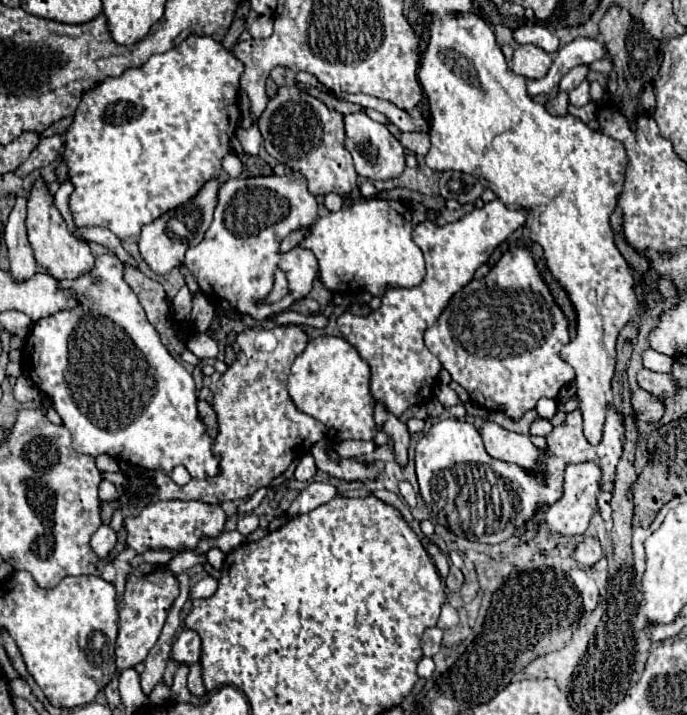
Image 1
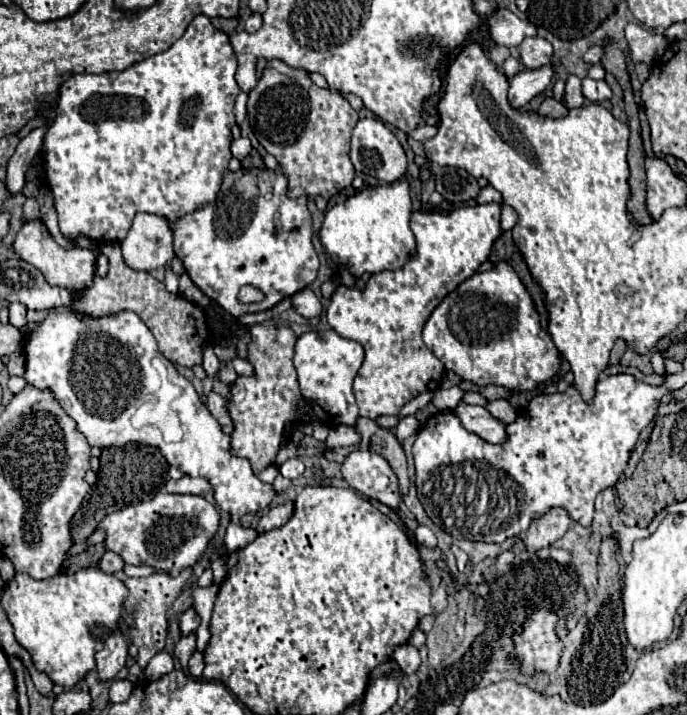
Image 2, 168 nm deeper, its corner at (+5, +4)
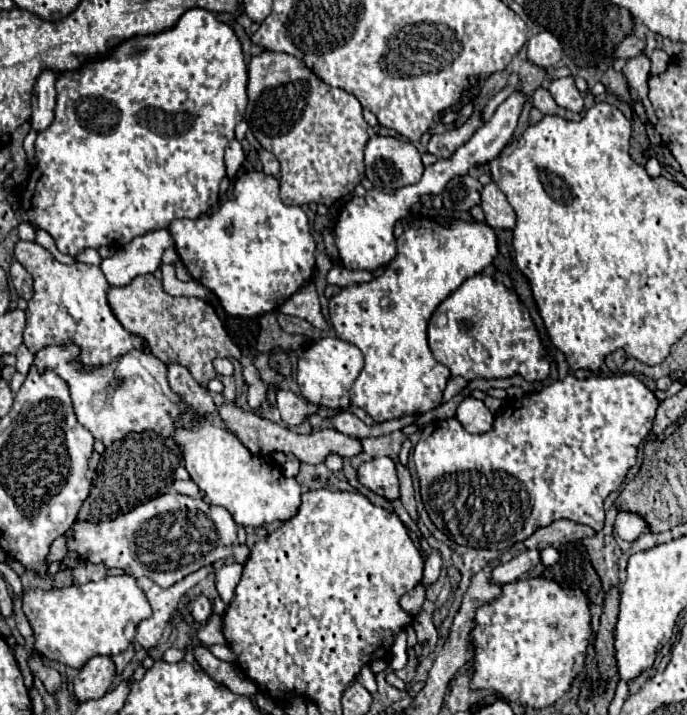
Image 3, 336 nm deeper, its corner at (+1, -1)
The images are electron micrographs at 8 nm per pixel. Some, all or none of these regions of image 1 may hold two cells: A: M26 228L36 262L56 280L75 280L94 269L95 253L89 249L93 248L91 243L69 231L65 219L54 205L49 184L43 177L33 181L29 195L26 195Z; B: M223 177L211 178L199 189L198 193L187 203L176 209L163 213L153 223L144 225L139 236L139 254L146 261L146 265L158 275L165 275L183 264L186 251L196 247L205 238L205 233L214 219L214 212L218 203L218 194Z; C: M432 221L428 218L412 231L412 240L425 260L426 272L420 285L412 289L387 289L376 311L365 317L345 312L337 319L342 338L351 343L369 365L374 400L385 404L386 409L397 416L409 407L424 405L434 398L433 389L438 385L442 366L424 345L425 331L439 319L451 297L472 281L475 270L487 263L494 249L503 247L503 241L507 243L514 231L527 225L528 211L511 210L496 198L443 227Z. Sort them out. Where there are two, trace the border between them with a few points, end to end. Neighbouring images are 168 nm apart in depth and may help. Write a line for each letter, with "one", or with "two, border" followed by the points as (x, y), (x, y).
A: one
B: one
C: one

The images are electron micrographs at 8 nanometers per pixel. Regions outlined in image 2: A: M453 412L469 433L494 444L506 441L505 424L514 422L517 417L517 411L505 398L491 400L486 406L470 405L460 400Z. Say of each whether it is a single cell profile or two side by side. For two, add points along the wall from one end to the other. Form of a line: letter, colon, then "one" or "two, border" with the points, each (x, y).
A: two, border (484, 408), (495, 416), (505, 423)

